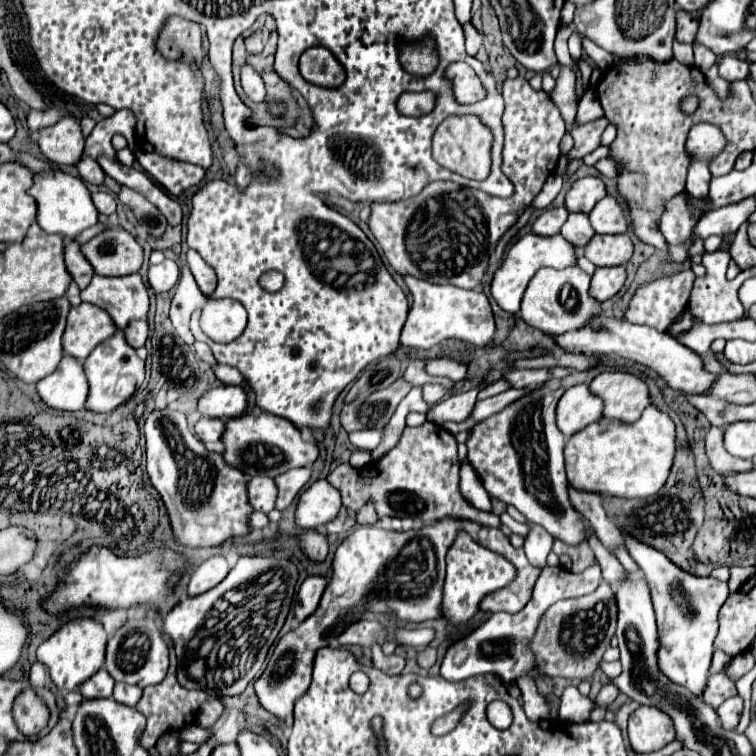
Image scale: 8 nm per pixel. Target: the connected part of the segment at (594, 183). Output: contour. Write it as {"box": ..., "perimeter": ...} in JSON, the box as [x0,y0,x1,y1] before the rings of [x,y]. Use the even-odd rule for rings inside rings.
{"box":[566,176,606,212],"perimeter":[[[600,176],[596,178],[580,178],[572,184],[570,192],[566,194],[566,208],[568,212],[590,212],[596,202],[606,196],[606,184]]]}

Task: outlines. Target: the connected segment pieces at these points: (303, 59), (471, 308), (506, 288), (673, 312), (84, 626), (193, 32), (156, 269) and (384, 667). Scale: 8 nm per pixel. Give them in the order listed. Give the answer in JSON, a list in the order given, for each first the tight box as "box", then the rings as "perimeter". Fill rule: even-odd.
[{"box":[300,46,346,88],"perimeter":[[[324,46],[308,48],[300,56],[300,74],[308,82],[312,82],[316,86],[324,86],[324,88],[336,88],[346,78],[342,64]]]},{"box":[400,278,496,350],"perimeter":[[[404,278],[410,288],[414,302],[408,314],[408,320],[400,334],[400,346],[408,350],[432,350],[440,340],[460,338],[476,348],[484,348],[492,342],[496,324],[494,314],[488,302],[488,296],[482,290],[464,290],[458,286],[438,286],[418,278]]]},{"box":[490,234,576,312],"perimeter":[[[526,234],[522,236],[508,252],[508,256],[504,258],[502,266],[496,270],[490,292],[494,296],[494,300],[500,304],[502,310],[506,312],[518,312],[520,310],[520,300],[524,296],[524,290],[528,286],[528,282],[534,278],[534,274],[540,268],[568,268],[568,266],[576,266],[576,246],[572,242],[568,242],[566,238],[562,238],[560,234],[554,236],[536,236],[536,234]]]},{"box":[626,270,694,332],"perimeter":[[[682,270],[674,276],[660,278],[656,282],[644,284],[632,298],[626,320],[632,324],[642,324],[666,332],[674,318],[682,312],[692,292],[694,272]]]},{"box":[36,618,108,692],"perimeter":[[[74,618],[62,624],[46,642],[38,646],[36,658],[48,668],[50,678],[58,686],[58,690],[70,692],[70,690],[76,690],[78,684],[82,684],[82,680],[86,680],[98,668],[102,668],[106,640],[108,636],[100,622],[96,622],[94,618]]]},{"box":[158,18,202,62],"perimeter":[[[170,18],[158,38],[158,50],[168,60],[202,62],[202,28],[184,18]]]},{"box":[148,258,180,292],"perimeter":[[[166,258],[162,264],[150,266],[150,270],[148,270],[148,282],[156,292],[172,290],[176,286],[178,278],[180,278],[180,266],[172,258]]]},{"box":[372,644,406,674],"perimeter":[[[374,644],[372,646],[372,656],[374,656],[374,668],[386,672],[386,674],[400,674],[406,666],[406,660],[398,654],[392,654],[392,656],[384,656],[380,652],[380,646]]]}]

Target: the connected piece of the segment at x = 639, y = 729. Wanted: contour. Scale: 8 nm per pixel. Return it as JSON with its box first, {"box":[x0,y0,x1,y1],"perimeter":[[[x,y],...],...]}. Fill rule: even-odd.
{"box":[628,706,676,752],"perimeter":[[[640,706],[630,714],[628,738],[636,752],[656,752],[676,738],[676,728],[666,712],[654,706]]]}

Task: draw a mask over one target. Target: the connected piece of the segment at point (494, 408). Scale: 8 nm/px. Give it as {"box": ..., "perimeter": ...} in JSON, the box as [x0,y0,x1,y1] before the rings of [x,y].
{"box":[444,388,532,434],"perimeter":[[[510,388],[510,390],[500,392],[500,394],[492,396],[492,398],[480,400],[480,402],[476,402],[474,412],[472,412],[472,416],[470,416],[466,422],[462,422],[462,424],[446,422],[444,428],[446,428],[448,432],[452,432],[452,434],[458,434],[460,430],[468,430],[468,428],[472,428],[474,424],[478,424],[478,422],[482,422],[482,420],[486,420],[486,418],[502,412],[502,408],[514,404],[516,400],[520,400],[520,398],[528,396],[528,394],[532,394],[532,388]]]}

